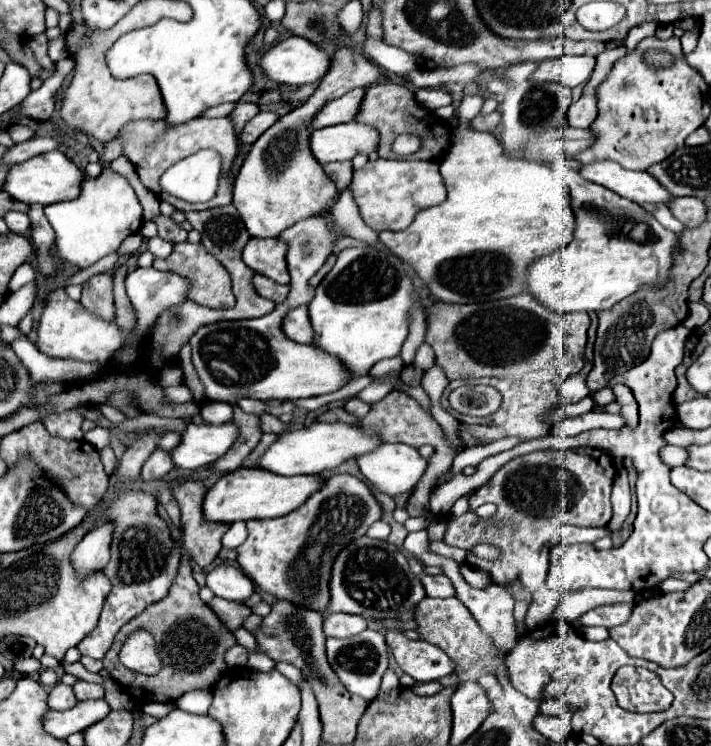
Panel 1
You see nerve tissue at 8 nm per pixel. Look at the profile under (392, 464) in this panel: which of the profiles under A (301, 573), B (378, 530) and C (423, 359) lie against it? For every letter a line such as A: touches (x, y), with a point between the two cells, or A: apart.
A: touches (366, 482)
B: apart
C: apart

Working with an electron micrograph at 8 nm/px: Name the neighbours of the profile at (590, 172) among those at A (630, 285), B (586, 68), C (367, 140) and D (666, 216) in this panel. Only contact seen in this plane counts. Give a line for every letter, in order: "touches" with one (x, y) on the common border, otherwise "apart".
A: touches (607, 188)
B: apart
C: apart
D: touches (656, 204)

